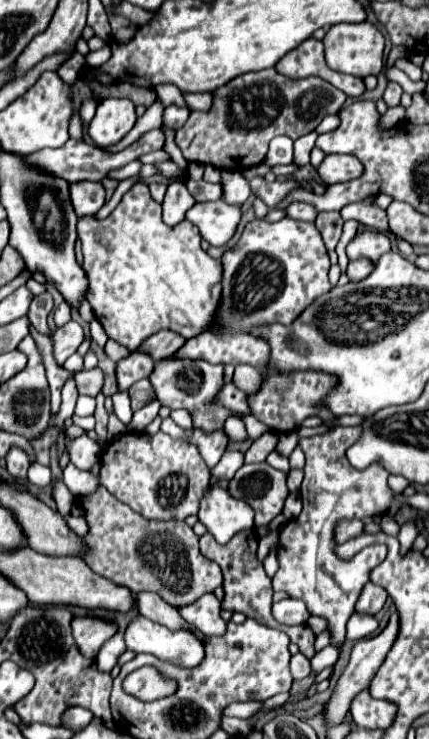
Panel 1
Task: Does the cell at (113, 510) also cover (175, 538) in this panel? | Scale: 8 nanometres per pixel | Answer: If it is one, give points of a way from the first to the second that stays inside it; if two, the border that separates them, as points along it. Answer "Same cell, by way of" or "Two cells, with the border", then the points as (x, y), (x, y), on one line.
Same cell, by way of (142, 525)

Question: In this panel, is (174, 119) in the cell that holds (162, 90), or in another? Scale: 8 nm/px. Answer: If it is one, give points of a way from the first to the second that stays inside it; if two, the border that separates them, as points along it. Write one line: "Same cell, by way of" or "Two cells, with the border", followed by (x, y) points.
Two cells, with the border (164, 108), (170, 107), (171, 105), (188, 108)

